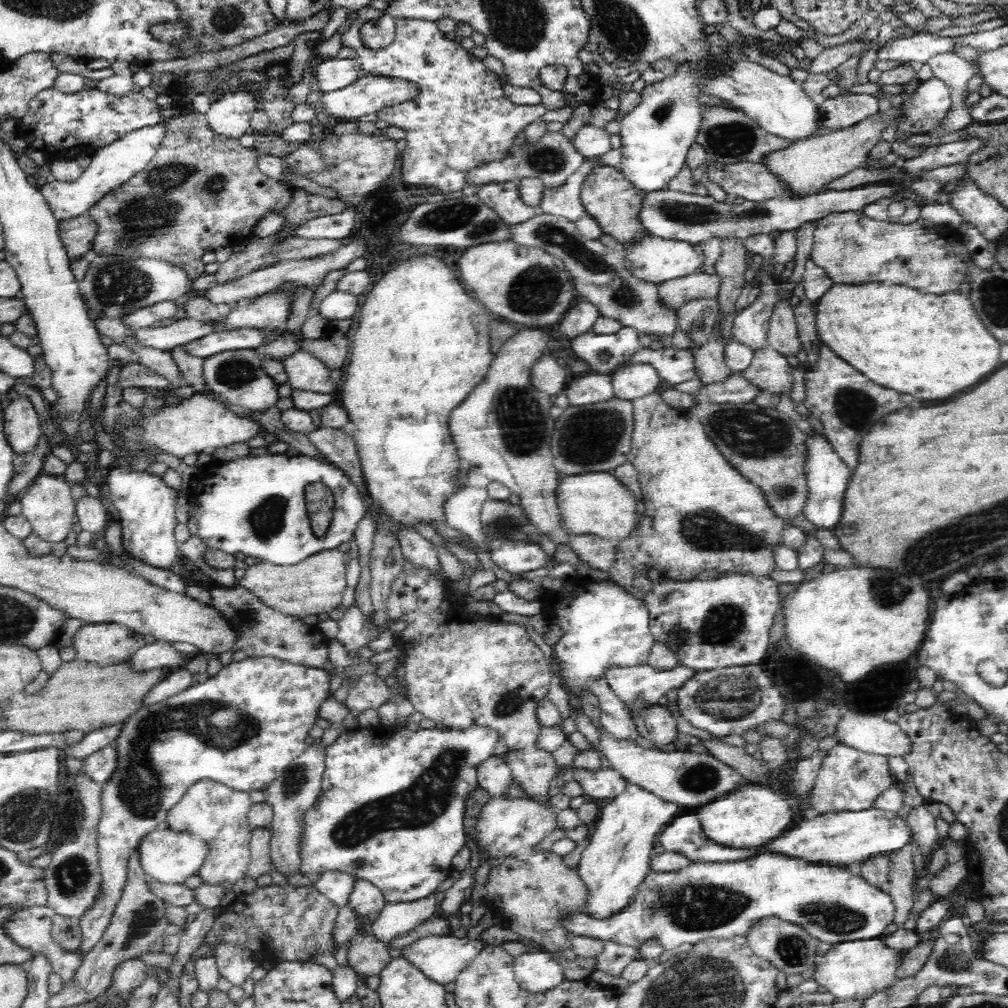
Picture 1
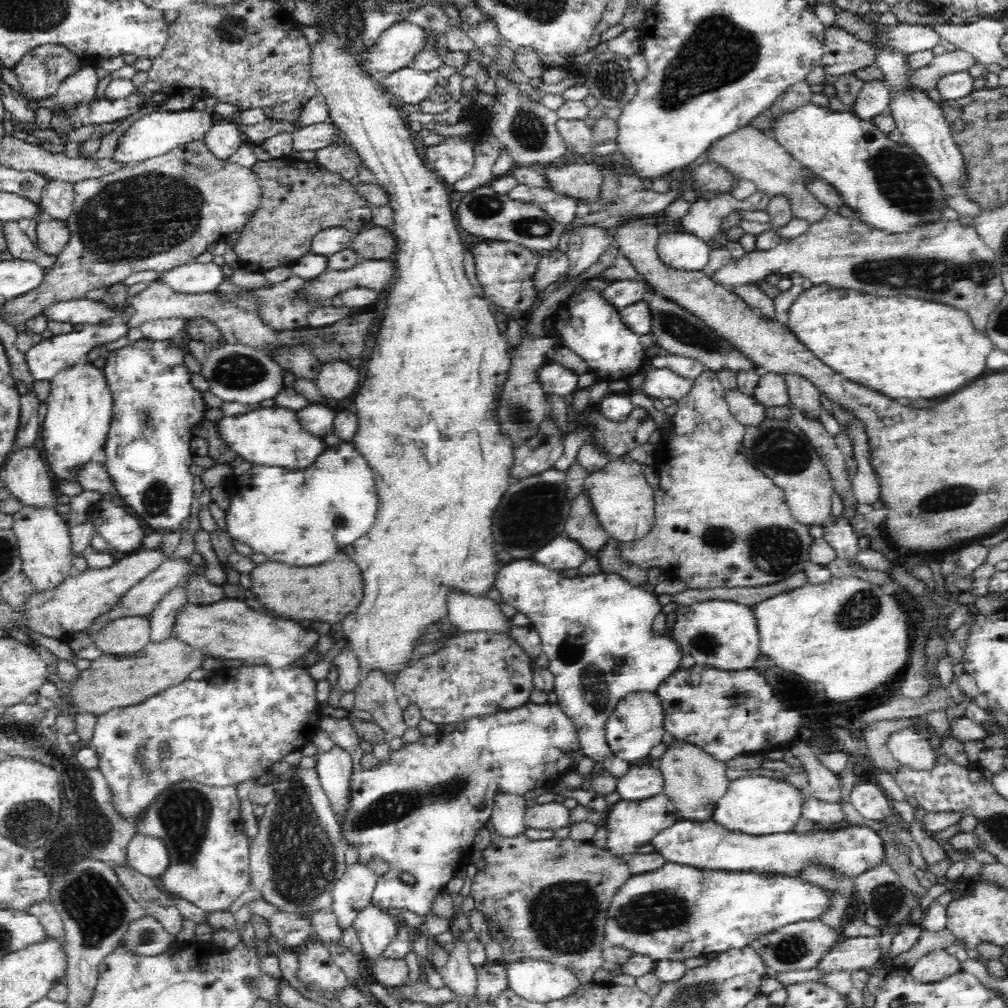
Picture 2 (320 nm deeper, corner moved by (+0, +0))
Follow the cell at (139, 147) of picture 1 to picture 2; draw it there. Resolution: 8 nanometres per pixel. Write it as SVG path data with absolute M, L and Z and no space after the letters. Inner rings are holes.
M194 108L182 112L152 111L134 122L124 132L118 140L111 159L115 164L124 167L162 156L187 142L202 140L215 118L216 115L211 110Z

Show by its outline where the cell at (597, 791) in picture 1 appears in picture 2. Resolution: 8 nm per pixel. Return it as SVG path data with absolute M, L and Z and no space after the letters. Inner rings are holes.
M630 767L624 776L616 781L615 791L626 801L637 801L663 793L662 771L652 767Z

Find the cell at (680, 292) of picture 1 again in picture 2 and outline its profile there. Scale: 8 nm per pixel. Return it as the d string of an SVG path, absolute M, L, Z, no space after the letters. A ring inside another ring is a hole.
M829 208L820 220L810 223L810 228L805 234L795 238L784 238L772 250L755 248L753 251L746 252L740 260L731 259L726 266L712 272L711 279L726 289L734 290L738 286L758 285L764 281L764 278L774 274L788 275L795 272L811 280L816 286L852 288L852 290L862 290L866 294L884 294L884 296L906 294L912 298L924 298L932 302L960 306L960 310L970 312L976 329L985 332L990 311L1005 293L1001 266L1002 263L996 253L980 238L976 229L972 225L961 225L958 220L940 216L905 231L884 231L860 218L842 216L834 211L834 208Z

